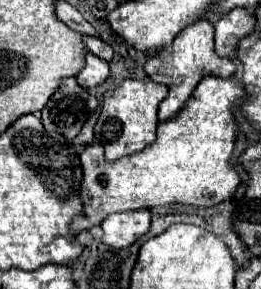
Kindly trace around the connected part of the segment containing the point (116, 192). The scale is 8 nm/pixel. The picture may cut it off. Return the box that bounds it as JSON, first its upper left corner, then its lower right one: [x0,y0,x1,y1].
[79,77,245,227]

